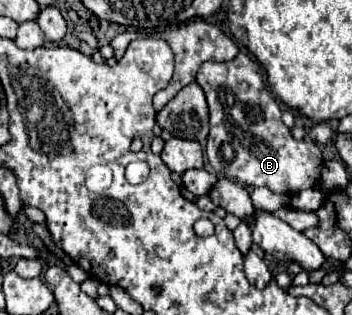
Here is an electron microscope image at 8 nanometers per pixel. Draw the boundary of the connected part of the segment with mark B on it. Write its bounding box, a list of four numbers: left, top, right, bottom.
[197,53,321,195]

